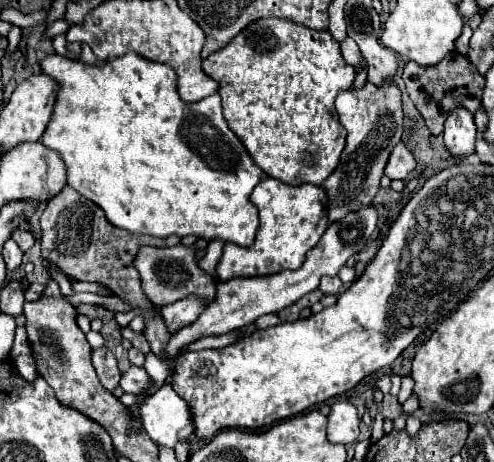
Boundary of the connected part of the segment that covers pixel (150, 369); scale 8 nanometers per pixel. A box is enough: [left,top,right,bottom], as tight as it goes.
[145,352,169,390]

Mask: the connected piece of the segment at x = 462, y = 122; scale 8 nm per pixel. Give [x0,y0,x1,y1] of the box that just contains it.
[443,104,475,156]

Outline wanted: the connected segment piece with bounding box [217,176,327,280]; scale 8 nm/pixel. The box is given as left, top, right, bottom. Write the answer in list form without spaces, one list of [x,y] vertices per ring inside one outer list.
[[[263,178],[259,186],[255,186],[251,200],[259,210],[259,234],[255,236],[255,246],[241,248],[227,244],[223,248],[223,256],[217,264],[217,276],[237,278],[237,276],[267,276],[283,270],[297,270],[305,262],[305,252],[315,246],[323,234],[319,222],[327,214],[327,192],[315,184],[291,186],[275,178]]]

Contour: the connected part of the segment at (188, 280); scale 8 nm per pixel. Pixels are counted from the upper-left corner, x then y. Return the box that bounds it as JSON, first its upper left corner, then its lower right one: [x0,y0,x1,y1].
[135,244,215,306]

